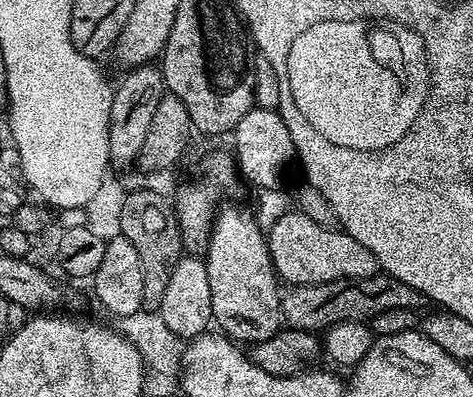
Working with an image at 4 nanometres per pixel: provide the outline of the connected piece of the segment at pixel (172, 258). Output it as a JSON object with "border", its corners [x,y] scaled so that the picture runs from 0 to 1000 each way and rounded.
{"border":[[[277,479],[254,529],[254,577],[258,594],[279,607],[279,620],[296,647],[296,670],[304,685],[302,776],[332,786],[334,771],[347,758],[355,698],[364,698],[364,678],[372,678],[376,655],[389,642],[376,547],[368,539],[362,504],[351,504],[334,481]]]}

